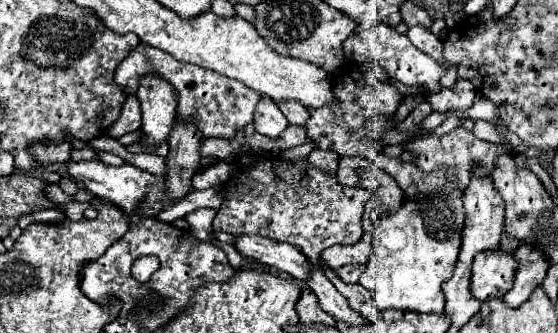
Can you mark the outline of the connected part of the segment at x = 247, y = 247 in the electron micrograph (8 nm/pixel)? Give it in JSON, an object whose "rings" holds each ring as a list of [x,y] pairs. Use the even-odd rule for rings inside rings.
{"rings":[[[244,233],[234,239],[234,247],[244,259],[256,259],[278,271],[286,271],[296,279],[306,279],[306,273],[310,273],[310,263],[298,253],[298,249],[294,249],[294,245]]]}

